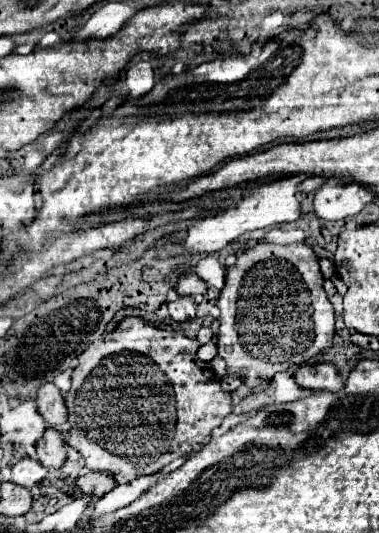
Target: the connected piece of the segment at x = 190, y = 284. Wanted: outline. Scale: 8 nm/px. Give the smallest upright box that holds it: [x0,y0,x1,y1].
[175,273,207,295]

